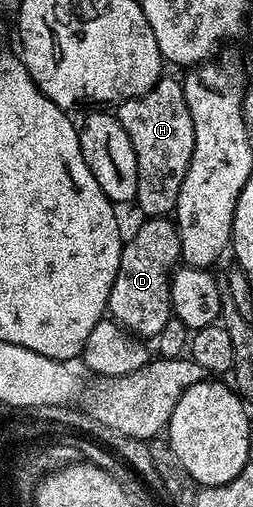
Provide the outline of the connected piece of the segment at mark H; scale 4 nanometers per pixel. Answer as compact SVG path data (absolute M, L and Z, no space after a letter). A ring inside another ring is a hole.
M164 76L149 92L136 98L124 98L118 103L117 117L121 128L129 136L133 144L133 152L137 156L137 196L135 202L147 216L167 216L174 211L177 204L177 192L181 192L181 180L185 180L185 172L189 172L189 160L193 156L193 116L189 112L189 104L185 104L183 83L177 77Z

